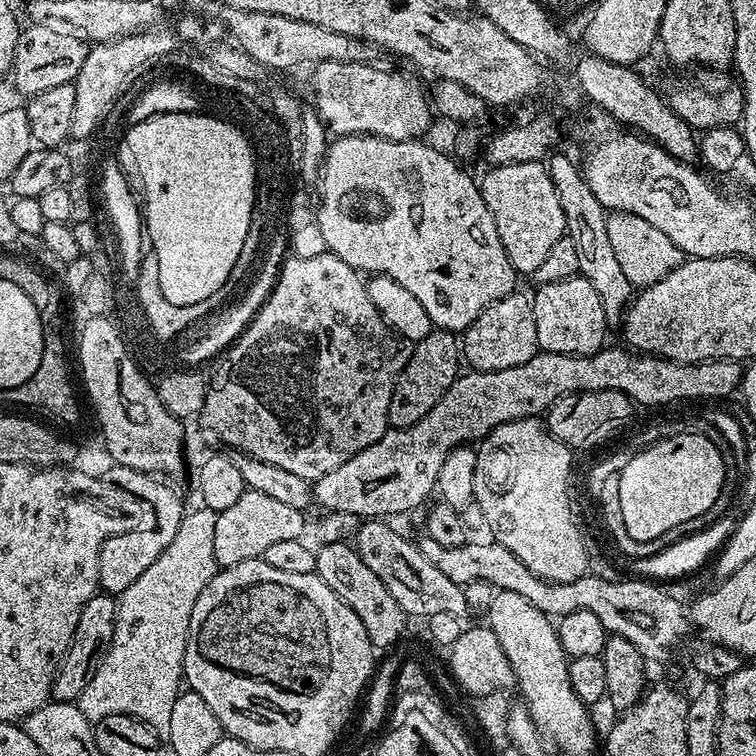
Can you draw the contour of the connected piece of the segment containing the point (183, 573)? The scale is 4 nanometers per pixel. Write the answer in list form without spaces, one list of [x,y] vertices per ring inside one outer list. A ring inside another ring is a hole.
[[[206,507],[185,511],[170,546],[154,558],[138,582],[119,593],[114,638],[78,701],[87,720],[95,722],[110,714],[126,714],[148,724],[157,734],[167,733],[170,713],[182,691],[190,614],[198,594],[206,590],[218,571],[214,558],[215,521],[216,513]]]

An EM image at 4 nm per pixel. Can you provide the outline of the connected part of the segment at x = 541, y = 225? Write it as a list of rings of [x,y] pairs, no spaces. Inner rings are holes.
[[[538,160],[497,164],[487,170],[489,172],[485,174],[484,180],[479,181],[480,193],[490,214],[494,214],[494,226],[498,230],[502,250],[506,250],[506,258],[510,258],[517,274],[524,274],[524,272],[532,274],[549,257],[554,244],[566,235],[566,218],[562,214],[562,202],[558,202],[558,190],[554,190],[554,182],[550,178],[547,167]]]

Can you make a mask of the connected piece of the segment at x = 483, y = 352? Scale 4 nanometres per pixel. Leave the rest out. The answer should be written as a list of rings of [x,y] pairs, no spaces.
[[[523,291],[511,292],[506,298],[486,306],[478,318],[462,334],[462,356],[469,369],[477,372],[493,372],[494,370],[510,370],[510,366],[522,366],[522,362],[530,362],[537,354],[538,330],[534,326],[534,310],[531,299],[522,294]]]

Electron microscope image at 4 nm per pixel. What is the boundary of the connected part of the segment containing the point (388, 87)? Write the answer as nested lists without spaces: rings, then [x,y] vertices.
[[[321,60],[311,72],[314,111],[337,137],[419,140],[434,121],[434,109],[426,88],[404,72],[375,68],[372,62],[359,60]]]

